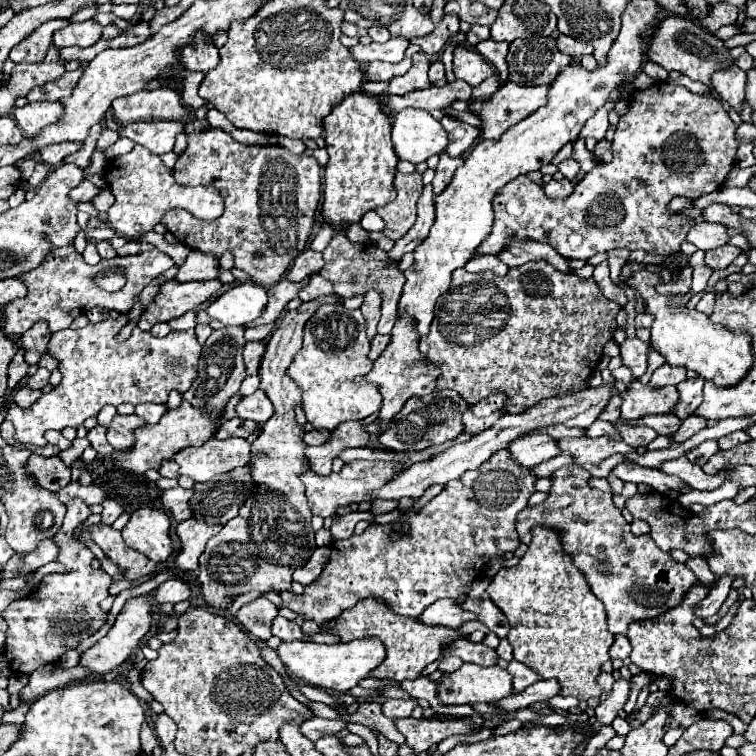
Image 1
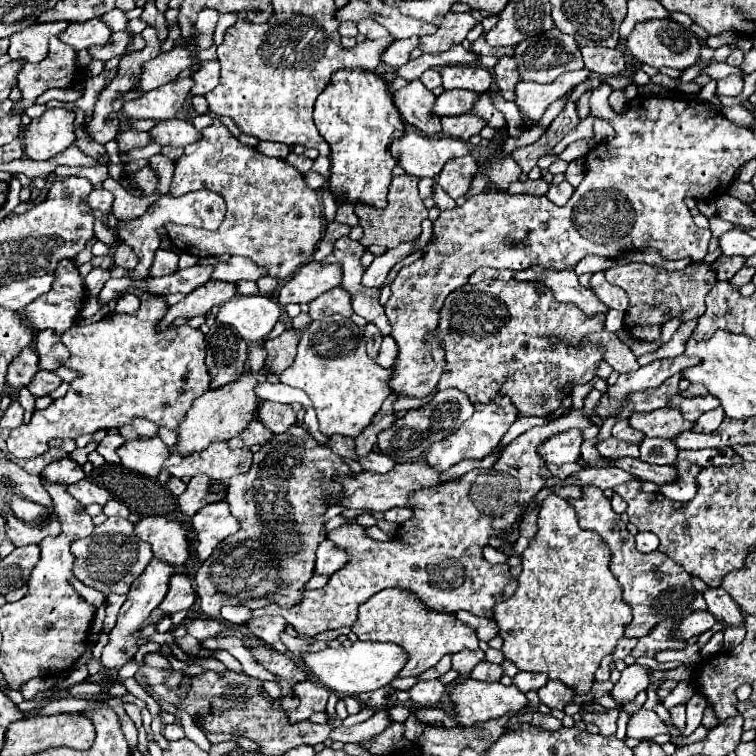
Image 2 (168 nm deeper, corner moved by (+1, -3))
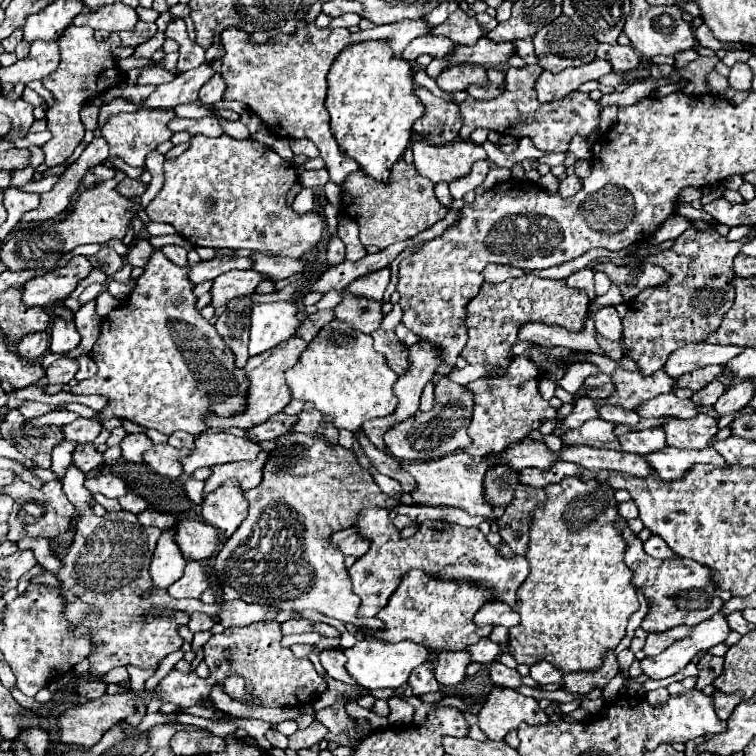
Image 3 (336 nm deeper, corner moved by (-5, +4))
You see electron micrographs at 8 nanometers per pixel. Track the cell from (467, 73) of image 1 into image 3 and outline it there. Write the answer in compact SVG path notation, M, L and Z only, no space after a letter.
M451 65L435 81L443 91L449 91L449 93L465 91L469 85L487 85L489 83L485 67L481 67L481 65Z

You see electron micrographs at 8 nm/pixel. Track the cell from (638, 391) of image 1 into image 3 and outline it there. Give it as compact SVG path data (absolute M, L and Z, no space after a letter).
M699 413L693 419L667 419L663 425L667 433L667 445L679 449L705 449L715 437L717 421L709 415Z

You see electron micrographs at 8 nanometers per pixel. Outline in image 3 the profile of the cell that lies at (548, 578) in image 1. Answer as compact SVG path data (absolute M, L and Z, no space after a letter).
M581 475L567 477L557 485L547 485L545 493L547 499L535 509L533 523L529 527L525 559L531 565L531 573L519 587L517 605L513 607L521 615L521 623L509 629L509 653L517 663L525 665L549 661L563 673L591 671L603 663L605 651L619 645L625 637L629 617L639 609L639 599L631 583L633 571L623 561L627 543L615 527L615 521L619 519L619 501L615 499L615 489L609 483L599 483L595 479L583 481Z

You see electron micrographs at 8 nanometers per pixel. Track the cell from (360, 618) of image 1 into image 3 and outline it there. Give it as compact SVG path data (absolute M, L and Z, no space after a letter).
M413 569L403 577L387 607L379 611L377 619L383 619L385 631L377 631L375 638L391 643L400 642L402 638L411 639L437 651L443 651L443 647L469 647L481 637L487 637L493 629L489 625L477 627L473 623L473 615L491 599L489 587L475 587L475 583L469 581L449 581Z

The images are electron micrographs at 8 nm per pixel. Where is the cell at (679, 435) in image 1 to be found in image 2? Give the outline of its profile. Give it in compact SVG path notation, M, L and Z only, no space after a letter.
M719 408L719 410L711 410L711 412L705 412L695 424L693 424L693 432L713 432L717 430L717 426L723 422L725 418L725 412Z

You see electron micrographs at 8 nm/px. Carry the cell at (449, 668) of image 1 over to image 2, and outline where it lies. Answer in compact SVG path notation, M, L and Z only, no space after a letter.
M465 648L457 654L453 654L453 670L457 670L459 674L469 674L473 670L473 666L483 660L483 656L485 656L485 652L479 650L479 648L477 650Z

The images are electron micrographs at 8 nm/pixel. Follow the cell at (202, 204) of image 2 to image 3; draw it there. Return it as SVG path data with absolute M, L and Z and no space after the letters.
M157 249L151 257L151 263L147 263L143 277L139 277L131 297L103 319L101 335L91 351L99 371L95 377L85 379L71 389L71 393L97 393L109 397L109 407L101 413L101 421L119 417L129 419L145 429L157 429L165 435L187 431L199 437L203 431L207 431L203 417L209 413L219 417L233 417L247 409L247 373L235 367L235 355L225 345L217 329L207 319L203 319L195 307L195 285L189 281L187 271L187 267L177 267Z

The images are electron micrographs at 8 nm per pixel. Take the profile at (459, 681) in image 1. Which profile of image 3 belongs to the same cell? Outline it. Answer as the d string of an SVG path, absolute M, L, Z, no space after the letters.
M493 687L483 711L477 717L481 731L493 741L503 741L505 735L513 729L519 729L521 723L527 725L549 723L547 713L541 711L539 703L533 697L525 697L515 689L503 687Z

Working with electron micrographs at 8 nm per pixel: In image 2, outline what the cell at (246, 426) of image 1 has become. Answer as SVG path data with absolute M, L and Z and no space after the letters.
M253 420L241 434L237 434L235 438L231 438L231 440L227 440L227 444L231 446L231 448L235 448L235 446L255 446L255 444L265 444L269 438L273 438L273 432L271 430L267 430L261 422L257 422L257 420Z

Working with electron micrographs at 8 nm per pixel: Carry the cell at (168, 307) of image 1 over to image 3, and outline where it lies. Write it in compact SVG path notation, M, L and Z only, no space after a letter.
M253 269L251 271L227 271L213 281L213 287L211 287L213 301L211 303L213 307L219 307L219 305L229 303L231 299L251 295L257 289L257 285L267 279L269 277L259 275Z

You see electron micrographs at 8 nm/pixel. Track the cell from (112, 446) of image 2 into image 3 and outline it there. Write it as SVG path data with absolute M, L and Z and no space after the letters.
M133 433L129 437L123 439L121 449L123 449L123 459L131 461L131 463L139 463L143 461L143 453L151 449L151 439L145 433Z

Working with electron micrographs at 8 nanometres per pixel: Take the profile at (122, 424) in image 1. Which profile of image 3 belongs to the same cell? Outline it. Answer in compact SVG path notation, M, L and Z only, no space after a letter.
M153 445L151 451L147 451L147 455L143 457L157 473L177 479L183 473L181 459L187 457L187 453L187 449L175 449L171 445Z

